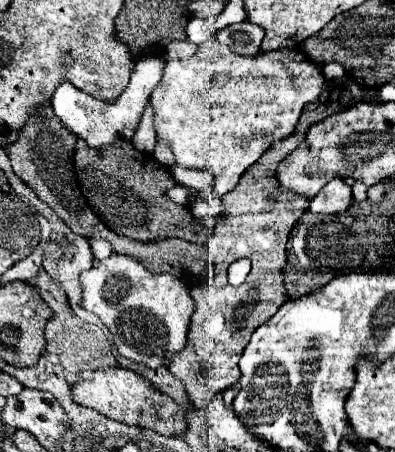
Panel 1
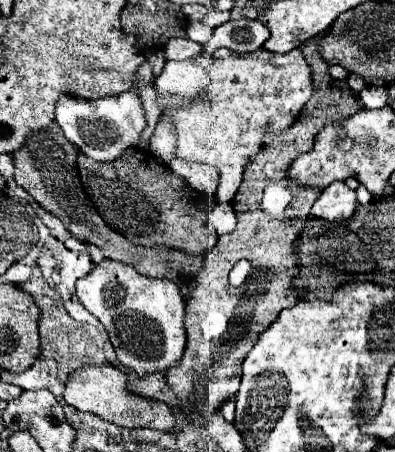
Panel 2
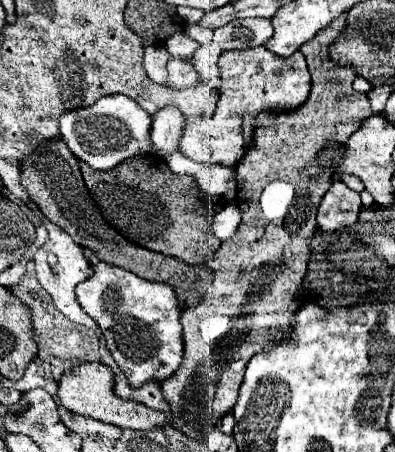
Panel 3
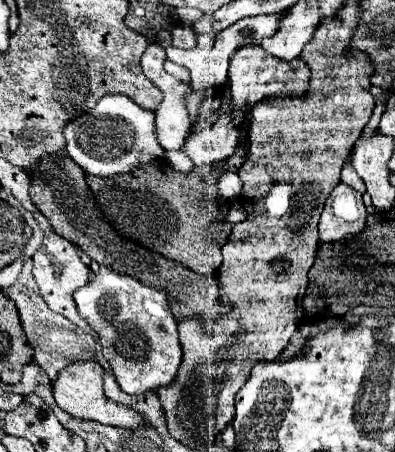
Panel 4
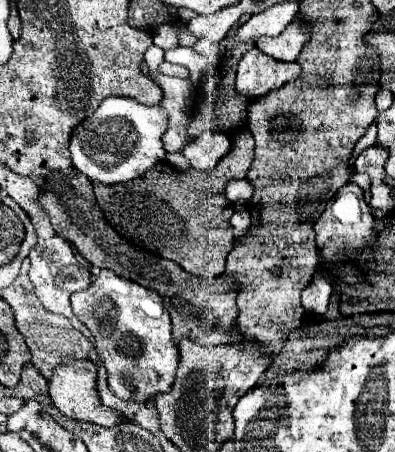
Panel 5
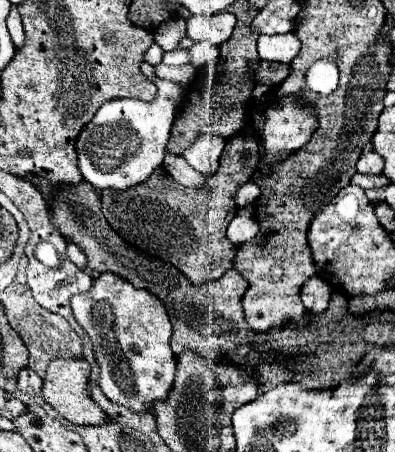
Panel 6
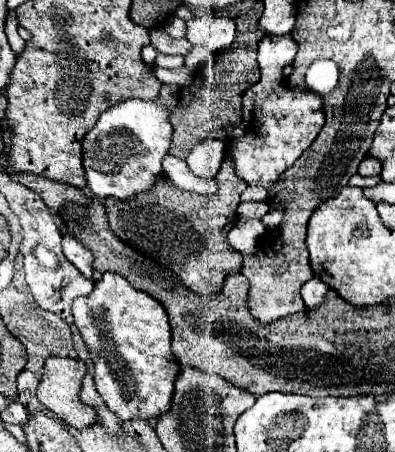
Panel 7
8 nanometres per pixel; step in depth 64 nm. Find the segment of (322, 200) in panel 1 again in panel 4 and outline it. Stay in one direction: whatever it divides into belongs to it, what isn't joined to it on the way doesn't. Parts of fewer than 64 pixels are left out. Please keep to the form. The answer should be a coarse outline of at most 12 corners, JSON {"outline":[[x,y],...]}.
{"outline":[[338,184],[320,214],[320,240],[358,234],[366,224],[362,194]]}

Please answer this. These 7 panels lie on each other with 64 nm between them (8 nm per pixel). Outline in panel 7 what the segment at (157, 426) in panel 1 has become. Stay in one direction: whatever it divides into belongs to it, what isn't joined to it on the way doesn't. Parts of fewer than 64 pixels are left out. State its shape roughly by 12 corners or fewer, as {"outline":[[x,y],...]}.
{"outline":[[48,358],[38,400],[74,428],[96,424],[80,400],[86,364]]}

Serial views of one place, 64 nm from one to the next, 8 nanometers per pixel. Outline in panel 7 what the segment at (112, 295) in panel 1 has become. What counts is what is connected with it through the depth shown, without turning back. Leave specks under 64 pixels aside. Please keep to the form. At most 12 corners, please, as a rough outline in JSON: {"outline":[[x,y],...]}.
{"outline":[[106,272],[72,314],[120,420],[170,408],[180,366],[156,298]]}

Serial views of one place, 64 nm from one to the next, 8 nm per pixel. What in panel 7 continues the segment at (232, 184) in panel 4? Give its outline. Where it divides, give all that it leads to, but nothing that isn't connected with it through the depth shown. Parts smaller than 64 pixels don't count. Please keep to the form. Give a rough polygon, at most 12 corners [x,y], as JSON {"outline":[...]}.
{"outline":[[248,186],[240,200],[266,200],[266,188]]}

